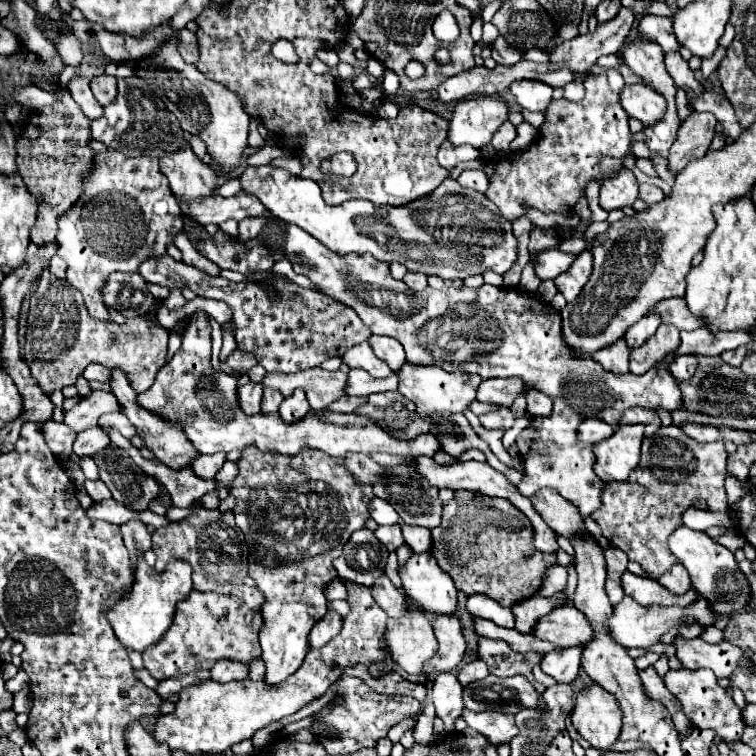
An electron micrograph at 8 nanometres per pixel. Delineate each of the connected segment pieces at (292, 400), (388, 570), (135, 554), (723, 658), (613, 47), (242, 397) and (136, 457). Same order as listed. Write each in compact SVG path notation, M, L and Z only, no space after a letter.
M297 389L291 397L285 397L281 407L279 407L279 415L287 421L287 423L293 423L293 421L299 421L301 417L305 417L305 411L309 411L309 403L307 403L307 397L305 397L305 391L303 389Z
M396 552L389 553L384 573L391 579L396 588L404 593L402 581L398 574L398 559Z
M141 521L123 523L121 525L121 533L123 533L125 547L129 549L131 573L133 573L133 581L135 581L135 569L137 569L137 563L141 559L141 553L151 549L151 535L147 533L147 529L145 529L145 525Z
M675 637L673 639L675 645L675 655L677 659L683 663L683 667L687 669L699 669L699 667L707 667L711 669L719 679L721 677L731 677L737 661L741 659L741 649L729 641L711 645L705 643L703 639L683 639L683 637Z
M621 7L613 21L599 23L593 33L589 32L586 35L577 36L577 39L581 39L581 41L577 41L579 47L577 47L577 51L573 51L571 57L569 57L569 53L565 51L565 49L567 49L567 43L571 43L571 41L565 41L563 45L551 49L551 51L549 51L549 53L551 53L551 63L561 63L561 65L565 65L565 67L575 69L577 73L581 73L581 71L589 69L591 63L595 65L595 61L597 61L599 57L604 55L617 55L617 53L623 49L623 43L625 43L629 31L631 31L631 27L633 27L633 23L635 23L637 19L639 19L639 15L637 15L631 7Z
M249 381L247 385L238 388L238 401L241 401L241 409L245 409L245 413L249 415L261 413L261 397L263 397L261 383Z
M105 429L111 437L111 443L115 443L119 449L127 451L133 461L137 461L137 467L145 469L151 477L157 477L157 481L169 491L171 501L175 507L191 507L193 501L199 501L205 493L211 493L219 487L217 479L201 479L193 473L193 469L183 469L183 471L173 471L163 463L151 463L141 457L139 449L131 445L129 439L121 437L119 433L113 433L111 429Z

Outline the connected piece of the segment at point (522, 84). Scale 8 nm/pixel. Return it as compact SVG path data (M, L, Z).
M515 81L511 85L511 93L515 95L517 103L527 111L545 111L551 103L553 87L541 81Z

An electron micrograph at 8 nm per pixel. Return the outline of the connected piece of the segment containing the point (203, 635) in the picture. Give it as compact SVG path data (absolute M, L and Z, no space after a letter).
M247 585L233 589L229 595L221 595L215 591L191 591L187 599L177 603L173 625L167 629L161 641L145 649L145 669L151 673L151 677L161 681L191 671L211 669L213 663L219 659L251 663L261 655L257 643L257 633L261 629L261 601L261 591Z

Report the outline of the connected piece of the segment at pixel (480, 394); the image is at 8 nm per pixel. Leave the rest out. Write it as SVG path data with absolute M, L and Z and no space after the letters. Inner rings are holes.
M509 377L509 379L489 379L483 381L477 389L477 399L483 403L495 403L495 405L505 405L511 407L515 397L521 393L523 381L519 377Z

